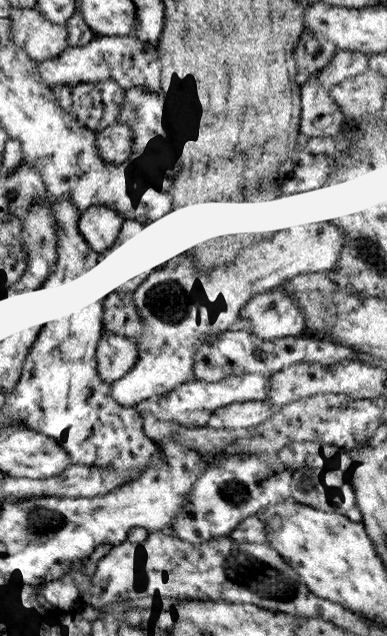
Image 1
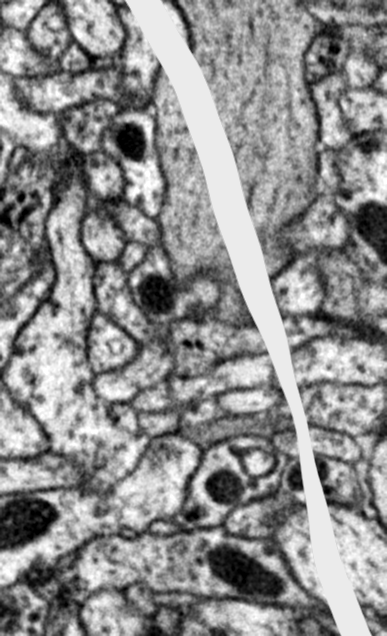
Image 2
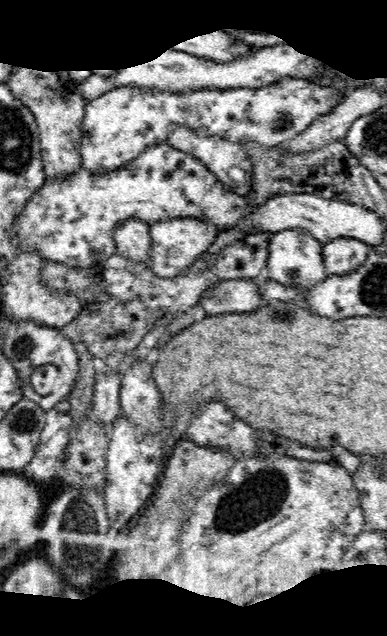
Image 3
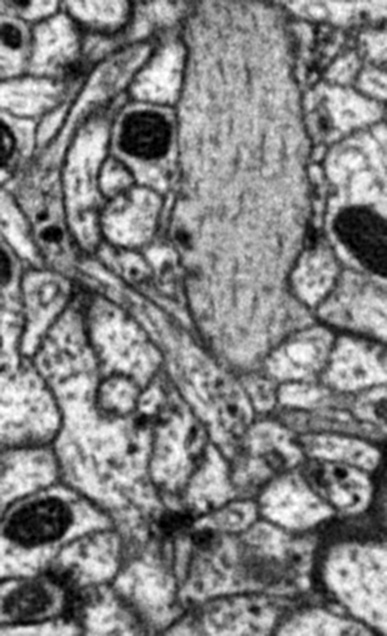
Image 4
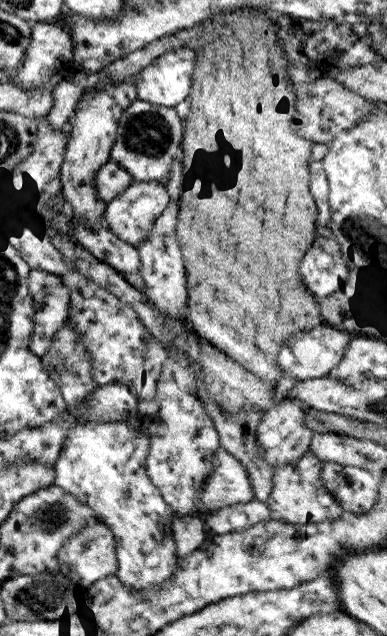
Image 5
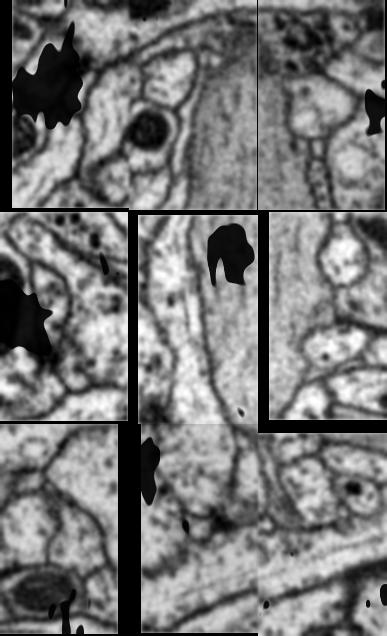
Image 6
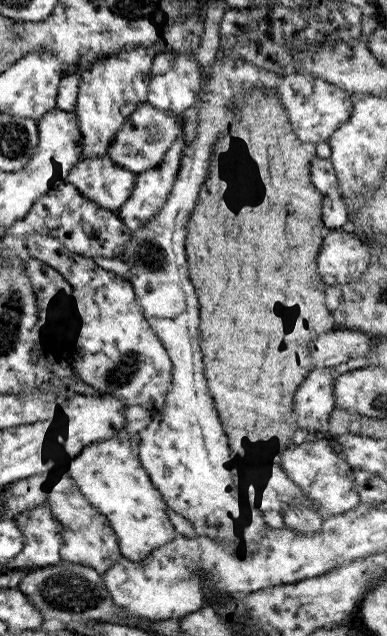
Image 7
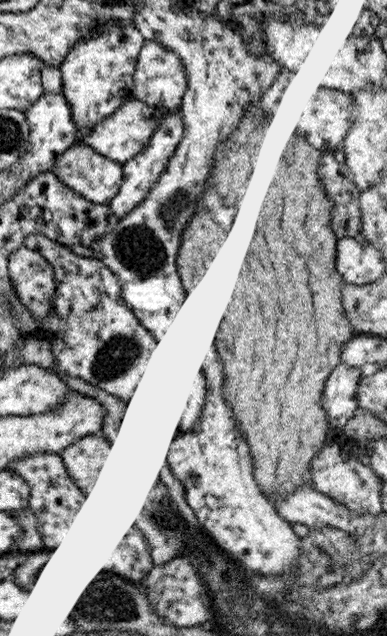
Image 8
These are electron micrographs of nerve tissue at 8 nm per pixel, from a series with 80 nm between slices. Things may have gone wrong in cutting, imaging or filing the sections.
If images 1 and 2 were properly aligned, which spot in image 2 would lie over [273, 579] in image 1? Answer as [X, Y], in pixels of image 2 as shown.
[257, 575]

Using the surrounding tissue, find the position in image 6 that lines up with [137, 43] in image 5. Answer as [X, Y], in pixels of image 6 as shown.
[135, 40]

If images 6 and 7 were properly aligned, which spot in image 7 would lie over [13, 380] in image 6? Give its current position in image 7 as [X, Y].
[15, 384]

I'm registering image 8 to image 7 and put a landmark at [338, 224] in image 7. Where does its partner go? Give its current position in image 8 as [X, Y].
[348, 229]

